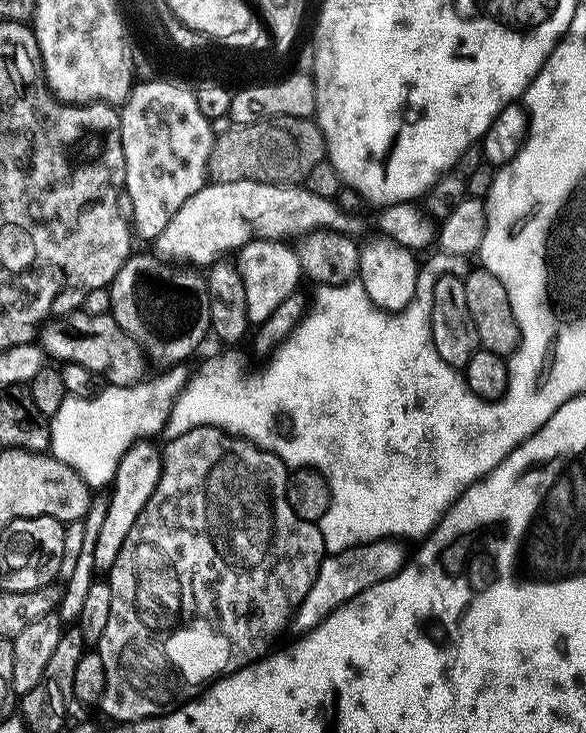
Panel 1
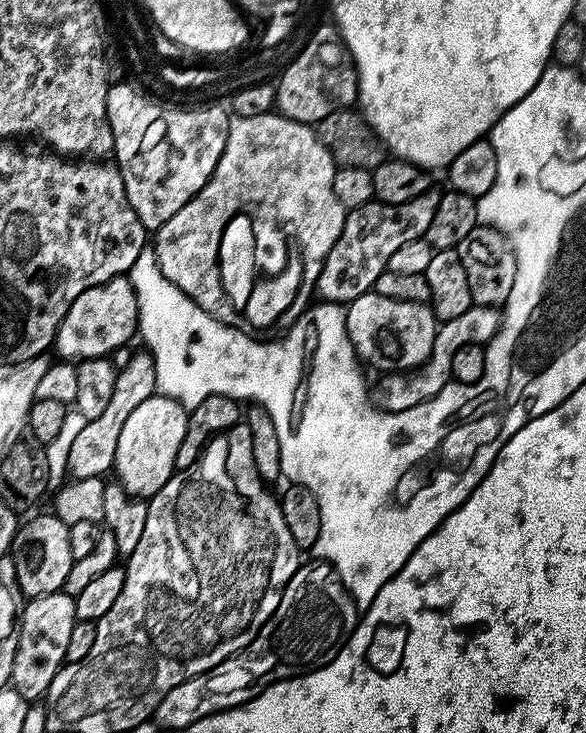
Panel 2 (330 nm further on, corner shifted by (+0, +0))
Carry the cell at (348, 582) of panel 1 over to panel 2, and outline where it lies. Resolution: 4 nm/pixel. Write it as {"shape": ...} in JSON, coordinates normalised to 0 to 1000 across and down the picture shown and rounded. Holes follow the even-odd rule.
{"shape":[[[551,767],[531,768],[514,768],[474,821],[474,832],[468,832],[468,838],[451,850],[447,859],[440,859],[437,869],[394,900],[381,900],[370,911],[346,924],[345,943],[331,960],[341,977],[357,977],[362,971],[432,955],[461,933],[491,928],[498,922],[517,922],[520,917],[534,917],[538,911],[548,911],[587,885],[596,865],[608,858],[611,850],[608,821],[587,802],[587,795],[580,793],[580,786],[567,771]]]}

